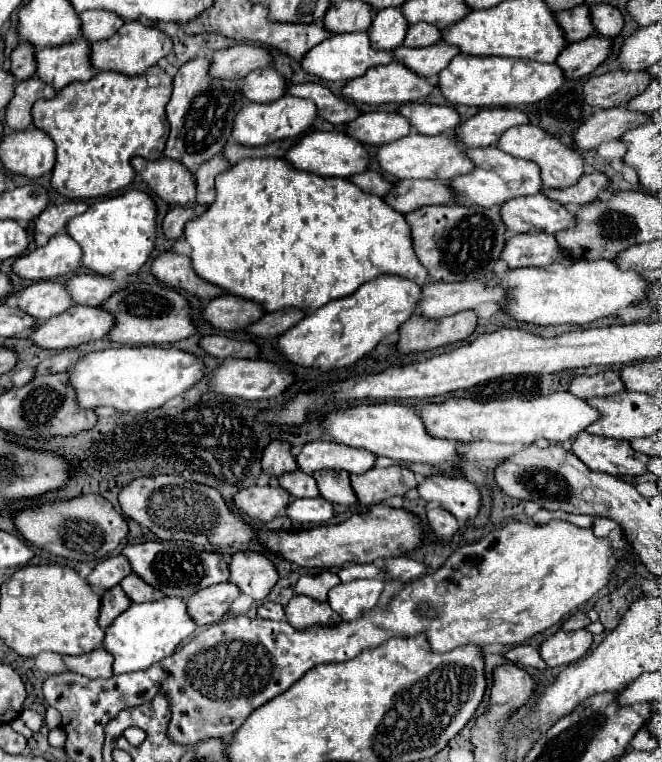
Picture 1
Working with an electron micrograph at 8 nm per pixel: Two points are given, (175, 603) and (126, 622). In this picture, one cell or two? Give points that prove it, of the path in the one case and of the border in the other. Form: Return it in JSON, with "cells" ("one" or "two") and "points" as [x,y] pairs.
{"cells":"one","points":[[164,613],[142,614]]}

